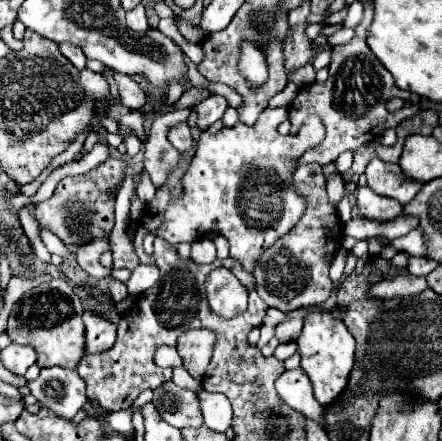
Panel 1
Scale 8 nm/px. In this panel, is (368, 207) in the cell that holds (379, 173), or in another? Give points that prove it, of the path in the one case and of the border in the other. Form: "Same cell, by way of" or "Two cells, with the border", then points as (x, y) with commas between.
Two cells, with the border (367, 186), (369, 186), (378, 196), (390, 197), (391, 199), (400, 201), (404, 204)

